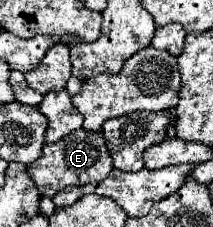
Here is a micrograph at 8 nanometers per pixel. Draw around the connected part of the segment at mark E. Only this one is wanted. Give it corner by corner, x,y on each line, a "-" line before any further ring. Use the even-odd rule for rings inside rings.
78,129
58,143
44,145
40,159
34,161
34,165
28,165
26,169
30,179
36,183
38,191
46,197
52,197
54,193
58,193
68,185
86,185
86,183
104,181
114,167
112,167
108,149
104,145
102,133
90,133
84,129

